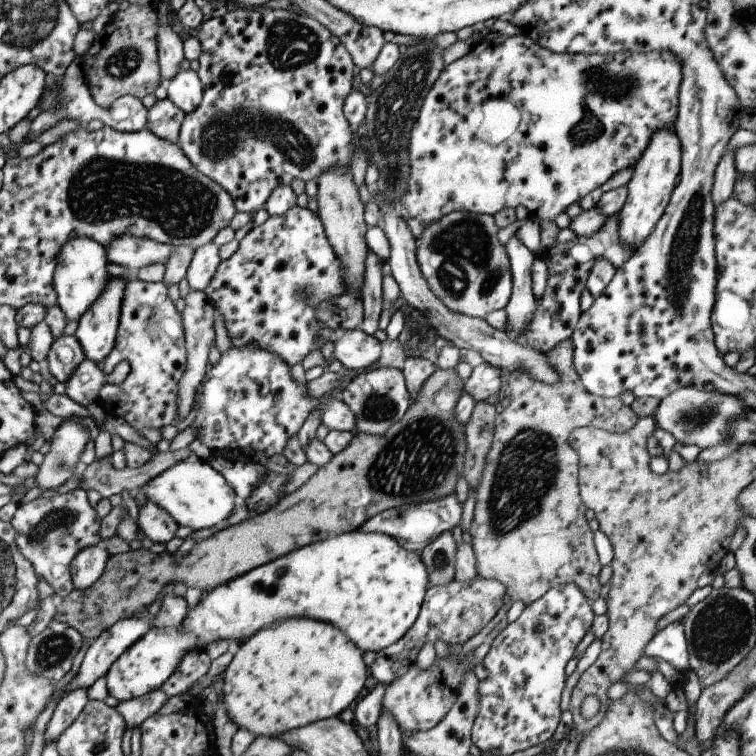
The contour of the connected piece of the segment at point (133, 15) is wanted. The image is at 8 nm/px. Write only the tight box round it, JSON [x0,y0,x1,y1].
[80,4,161,108]

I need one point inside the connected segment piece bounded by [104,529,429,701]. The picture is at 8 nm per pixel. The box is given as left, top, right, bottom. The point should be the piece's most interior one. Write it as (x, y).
(365, 584)

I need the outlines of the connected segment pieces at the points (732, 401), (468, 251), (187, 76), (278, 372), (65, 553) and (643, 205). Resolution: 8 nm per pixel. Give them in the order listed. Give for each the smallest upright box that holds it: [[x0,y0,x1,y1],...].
[[652,387,746,449],[416,211,512,318],[165,71,203,115],[192,347,359,458],[10,488,100,599],[618,129,680,248]]

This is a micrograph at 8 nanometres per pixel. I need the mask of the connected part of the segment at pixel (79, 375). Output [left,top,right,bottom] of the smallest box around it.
[63,358,107,407]

